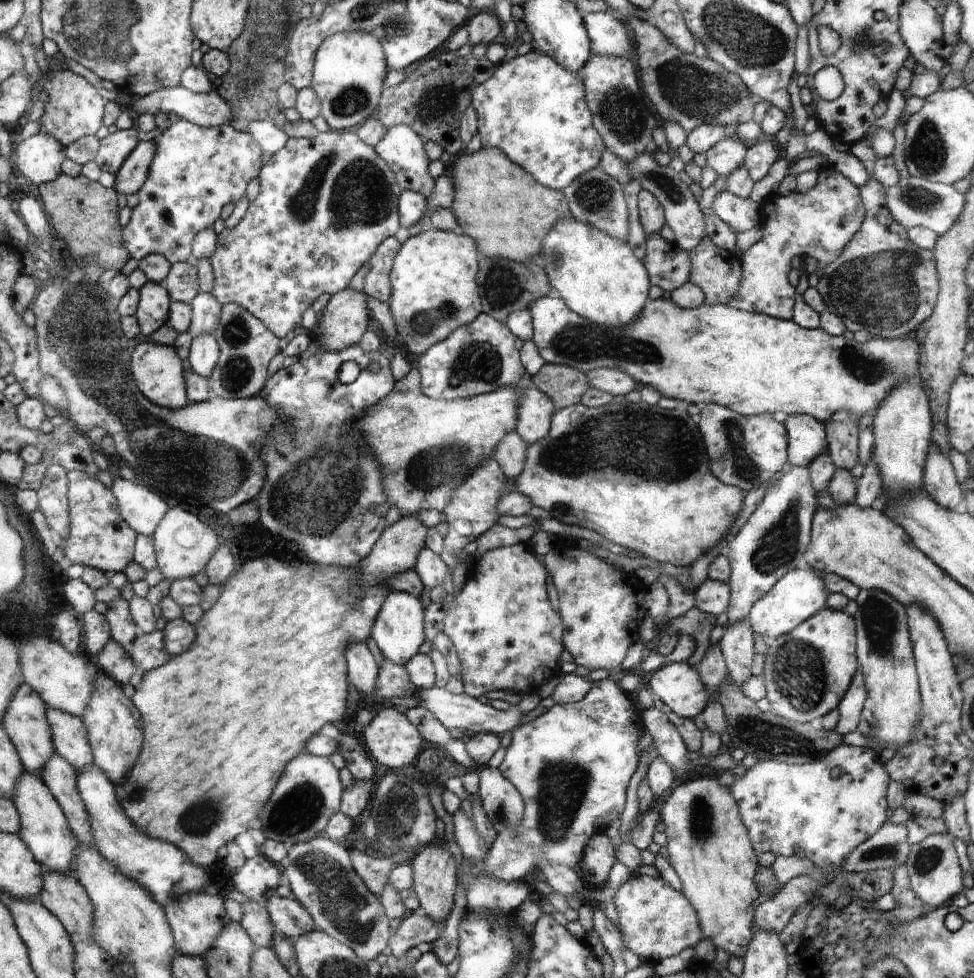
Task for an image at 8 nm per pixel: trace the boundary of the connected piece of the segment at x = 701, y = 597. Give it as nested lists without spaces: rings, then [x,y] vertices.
[[[706,579],[695,590],[695,606],[702,612],[717,616],[726,612],[731,602],[730,584],[724,581]]]

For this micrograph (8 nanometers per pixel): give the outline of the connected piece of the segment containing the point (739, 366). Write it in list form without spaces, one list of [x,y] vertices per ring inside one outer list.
[[[555,293],[534,299],[531,302],[528,310],[531,312],[531,319],[533,322],[533,335],[532,340],[536,345],[540,356],[546,363],[554,363],[555,365],[566,365],[575,369],[579,369],[587,374],[594,371],[595,368],[606,367],[609,369],[618,369],[622,372],[628,373],[628,376],[634,378],[639,386],[654,387],[661,394],[662,397],[671,399],[678,399],[686,401],[688,404],[698,404],[698,402],[716,403],[723,405],[726,408],[731,408],[734,412],[741,413],[745,417],[756,415],[772,415],[774,412],[784,412],[784,414],[805,414],[815,417],[821,423],[832,420],[832,416],[842,411],[851,412],[856,415],[859,420],[862,419],[866,413],[878,410],[884,400],[892,394],[892,390],[896,387],[902,386],[908,379],[911,378],[918,371],[918,360],[920,356],[919,344],[914,339],[914,335],[905,336],[900,339],[885,339],[882,337],[874,337],[872,340],[865,343],[858,343],[855,340],[846,340],[844,336],[832,336],[825,330],[807,329],[803,326],[796,324],[794,320],[787,321],[777,319],[762,313],[751,313],[748,311],[741,311],[740,309],[732,308],[729,304],[709,305],[704,304],[693,309],[680,308],[675,301],[669,298],[659,297],[657,299],[647,300],[647,307],[644,307],[642,314],[634,323],[627,324],[626,327],[608,327],[589,321],[587,318],[578,316],[574,311],[568,308],[568,305]]]

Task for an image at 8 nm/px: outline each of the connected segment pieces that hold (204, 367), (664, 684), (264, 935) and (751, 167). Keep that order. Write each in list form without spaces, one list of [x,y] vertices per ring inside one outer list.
[[[198,335],[195,337],[189,358],[192,370],[210,380],[220,359],[221,346],[215,335]]]
[[[688,662],[668,663],[659,668],[652,674],[649,684],[654,696],[680,716],[693,719],[708,704],[706,687]]]
[[[250,899],[244,901],[241,906],[243,908],[243,916],[239,923],[247,929],[257,947],[269,946],[272,935],[275,933],[275,928],[266,907],[256,904]]]
[[[774,140],[752,142],[751,146],[747,147],[747,156],[743,164],[754,183],[768,174],[770,166],[778,160],[779,149],[780,145],[774,144]]]

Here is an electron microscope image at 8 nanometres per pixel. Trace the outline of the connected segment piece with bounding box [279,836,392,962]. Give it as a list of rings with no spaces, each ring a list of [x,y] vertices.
[[[317,836],[297,842],[288,848],[279,866],[318,930],[348,945],[364,962],[375,959],[388,947],[392,929],[383,904],[358,876],[349,859],[349,850],[339,841]]]

